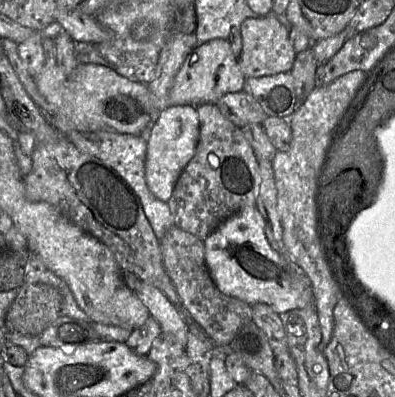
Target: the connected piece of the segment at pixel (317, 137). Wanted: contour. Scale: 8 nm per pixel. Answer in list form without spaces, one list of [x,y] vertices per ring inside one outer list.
[[[355,70],[328,85],[317,86],[287,119],[292,130],[289,149],[277,151],[271,162],[277,192],[276,209],[283,230],[282,241],[289,257],[304,270],[311,281],[313,304],[322,335],[320,348],[325,348],[332,337],[333,310],[341,299],[341,292],[332,278],[317,234],[318,179],[337,126],[365,77],[365,72]]]

